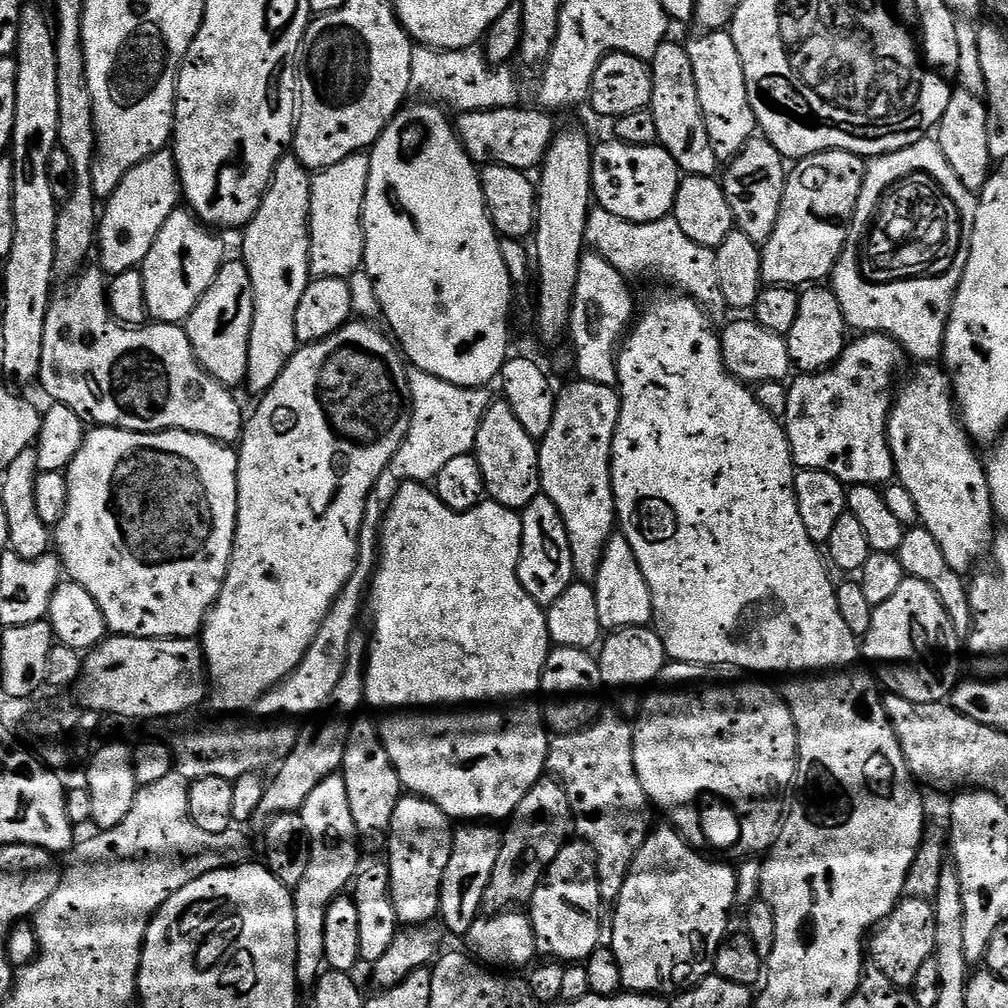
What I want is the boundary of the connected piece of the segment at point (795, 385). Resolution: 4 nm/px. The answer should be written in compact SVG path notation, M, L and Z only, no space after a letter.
M865 332L855 337L857 340L849 339L844 345L842 354L828 368L823 368L821 372L806 372L796 374L791 377L788 384L788 397L786 398L786 414L782 417L784 433L788 435L788 445L792 451L792 462L797 469L803 470L813 468L822 470L834 478L838 478L846 486L853 484L875 484L884 486L896 475L896 463L892 457L892 451L888 445L888 415L892 413L892 401L894 399L894 384L892 379L900 372L900 367L906 361L906 353L893 336L887 336L885 332Z

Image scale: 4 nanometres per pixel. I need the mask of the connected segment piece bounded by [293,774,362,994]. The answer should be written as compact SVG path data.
M337 774L318 782L310 798L300 808L302 822L306 822L306 834L310 838L310 866L305 877L293 891L296 936L296 982L304 993L311 993L324 968L326 910L355 881L361 871L360 848L362 841L356 833L354 814L350 814L350 802L346 799L346 782Z

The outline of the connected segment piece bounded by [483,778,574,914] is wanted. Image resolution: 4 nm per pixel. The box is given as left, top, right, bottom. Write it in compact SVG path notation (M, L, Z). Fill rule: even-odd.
M542 778L518 802L503 829L502 854L498 854L498 866L494 866L494 878L486 886L483 911L495 914L509 911L513 906L527 905L534 890L544 880L544 873L558 858L562 846L568 843L574 832L574 821L566 790L555 778Z

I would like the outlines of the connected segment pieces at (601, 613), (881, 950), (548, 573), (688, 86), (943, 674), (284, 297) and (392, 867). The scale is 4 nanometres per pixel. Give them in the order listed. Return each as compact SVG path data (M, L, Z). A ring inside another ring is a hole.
M614 534L606 542L594 587L598 598L598 622L601 629L643 628L653 623L650 586L646 586L646 578L642 578L638 558L634 558L634 550L624 535Z
M901 899L896 909L878 925L870 936L871 967L882 970L890 982L905 990L911 989L914 978L918 978L918 969L922 962L933 959L936 954L934 942L934 910L931 903L924 900Z
M543 494L535 496L522 509L522 546L518 578L526 594L530 594L530 598L534 598L534 602L542 606L554 603L562 590L574 583L570 542L566 526L562 522L562 514L558 514L558 506L554 506L554 502L550 502L550 498Z
M665 42L658 46L654 58L650 62L652 70L652 102L650 110L654 114L654 123L658 126L656 139L660 147L664 148L670 158L680 168L684 176L711 176L717 175L718 161L706 132L706 118L703 117L702 106L698 100L698 88L695 86L693 67L690 66L690 57L683 43L671 44Z
M906 578L893 596L873 607L870 630L862 637L862 656L867 663L869 660L876 664L875 675L885 689L888 687L889 693L915 704L938 704L951 697L961 679L960 644L961 637L957 636L938 594L934 594L934 590L926 582Z
M285 154L276 163L272 180L264 192L254 218L243 229L244 253L242 259L250 270L254 294L254 318L248 339L248 374L246 388L263 394L278 382L278 374L286 370L290 358L296 353L298 341L294 314L298 302L306 294L310 283L308 255L308 215L310 214L310 186L312 176L295 155Z
M401 795L398 806L394 806L394 818L386 837L386 863L392 878L392 901L401 925L415 926L437 919L442 878L446 866L450 866L453 828L448 815L422 796Z

